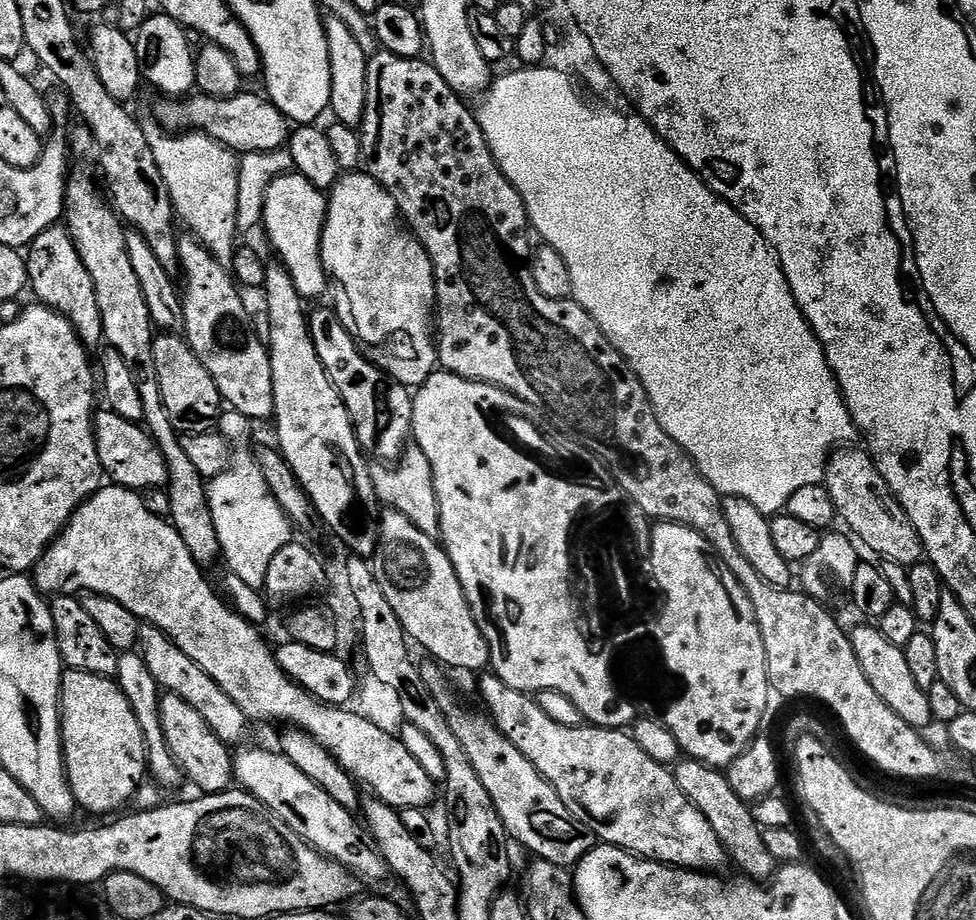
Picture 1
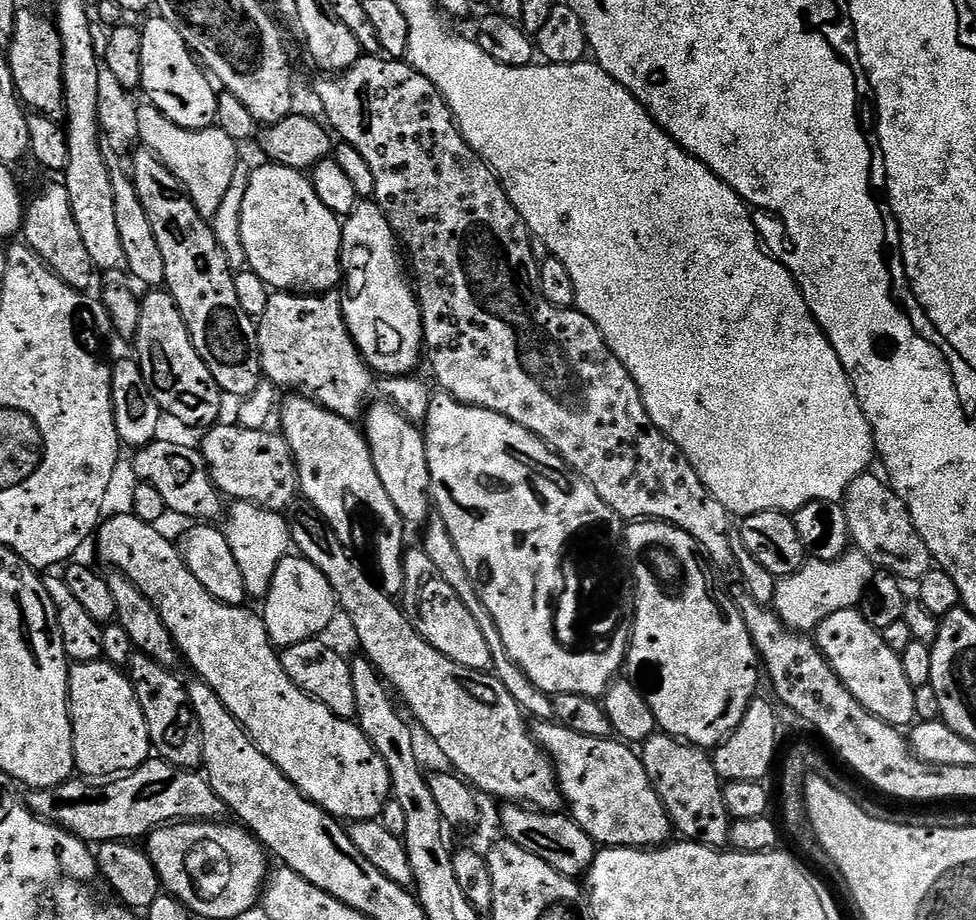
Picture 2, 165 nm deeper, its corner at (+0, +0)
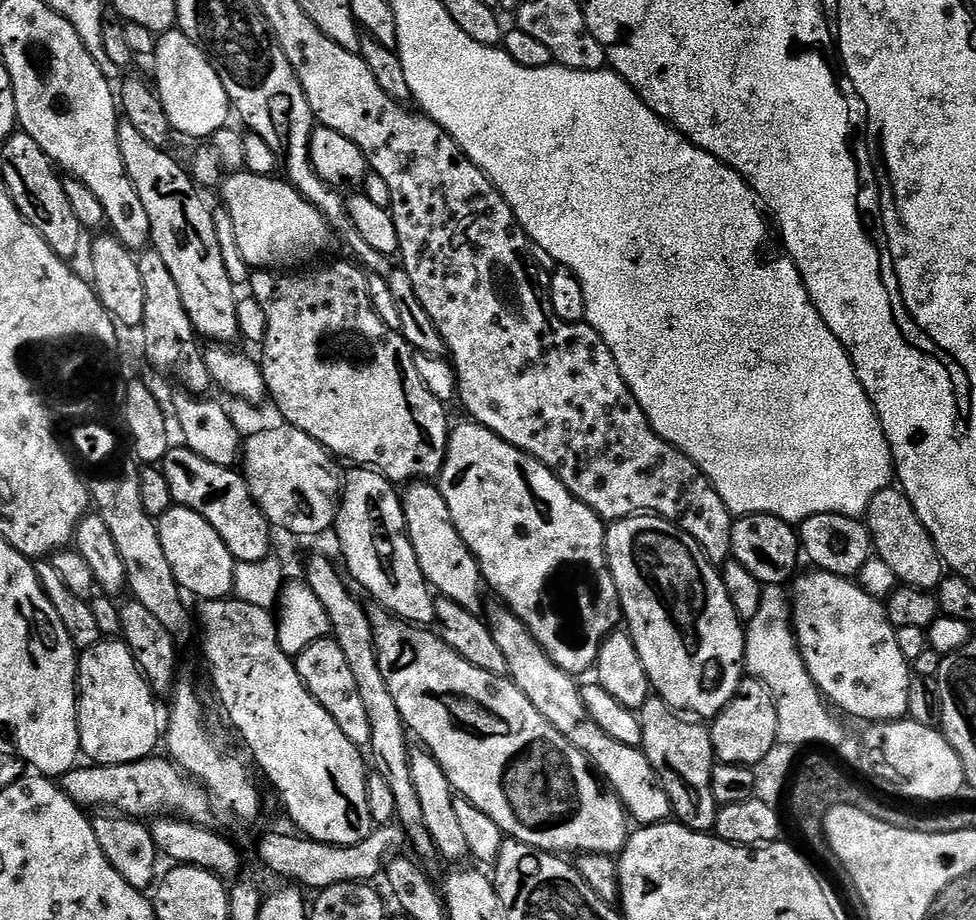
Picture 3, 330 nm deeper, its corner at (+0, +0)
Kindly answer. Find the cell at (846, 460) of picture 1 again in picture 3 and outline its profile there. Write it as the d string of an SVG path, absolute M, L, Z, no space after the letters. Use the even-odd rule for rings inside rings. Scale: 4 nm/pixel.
M889 486L883 488L878 494L874 494L866 513L866 523L868 532L872 535L872 546L875 555L880 556L882 562L886 562L886 566L890 566L890 570L894 570L897 581L901 585L910 588L934 590L944 581L946 565L943 558L940 557L940 551L936 549L936 544L932 541L932 536L926 530L926 526L922 526L918 514L914 514L914 506L904 497L899 487Z

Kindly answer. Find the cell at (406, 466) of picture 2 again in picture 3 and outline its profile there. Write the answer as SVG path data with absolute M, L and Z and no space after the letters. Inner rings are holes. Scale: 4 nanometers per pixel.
M432 482L409 483L403 489L402 503L408 537L414 546L418 566L422 566L422 574L429 585L443 599L453 600L468 611L479 613L481 611L480 595L486 592L484 576L480 572L474 554L458 534L450 518L450 506L446 506L446 498L442 498L439 487Z

